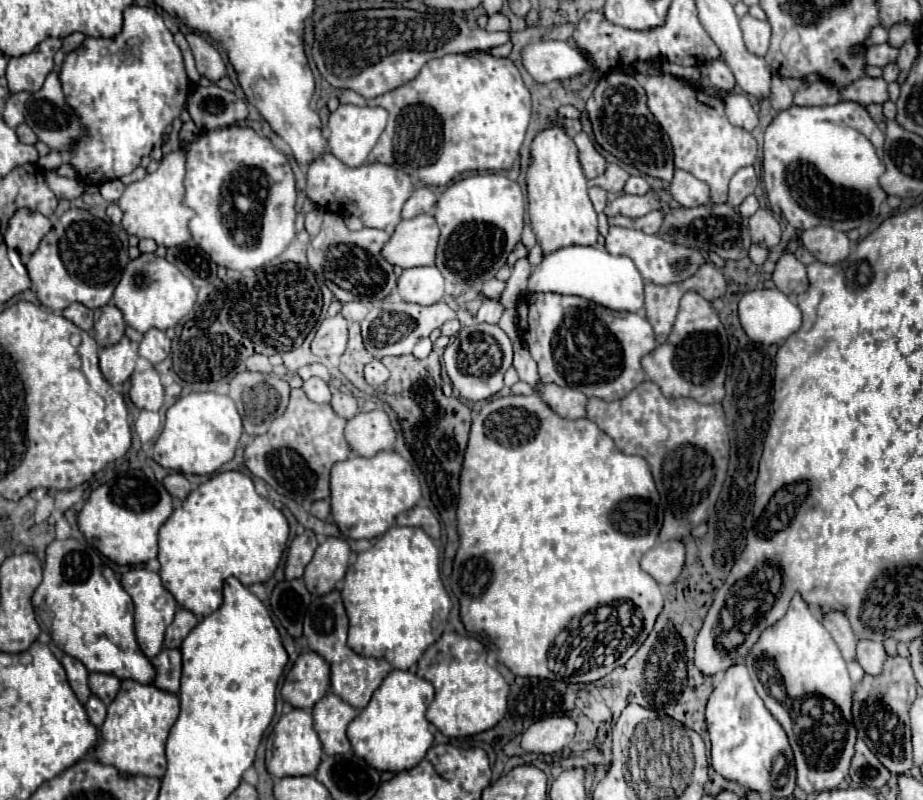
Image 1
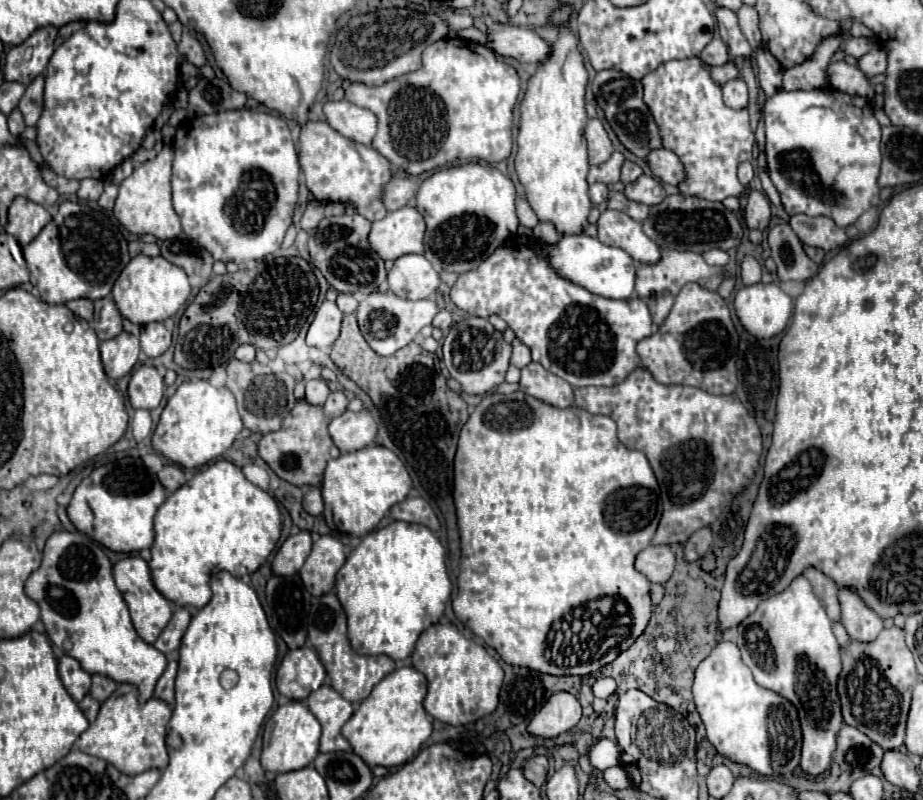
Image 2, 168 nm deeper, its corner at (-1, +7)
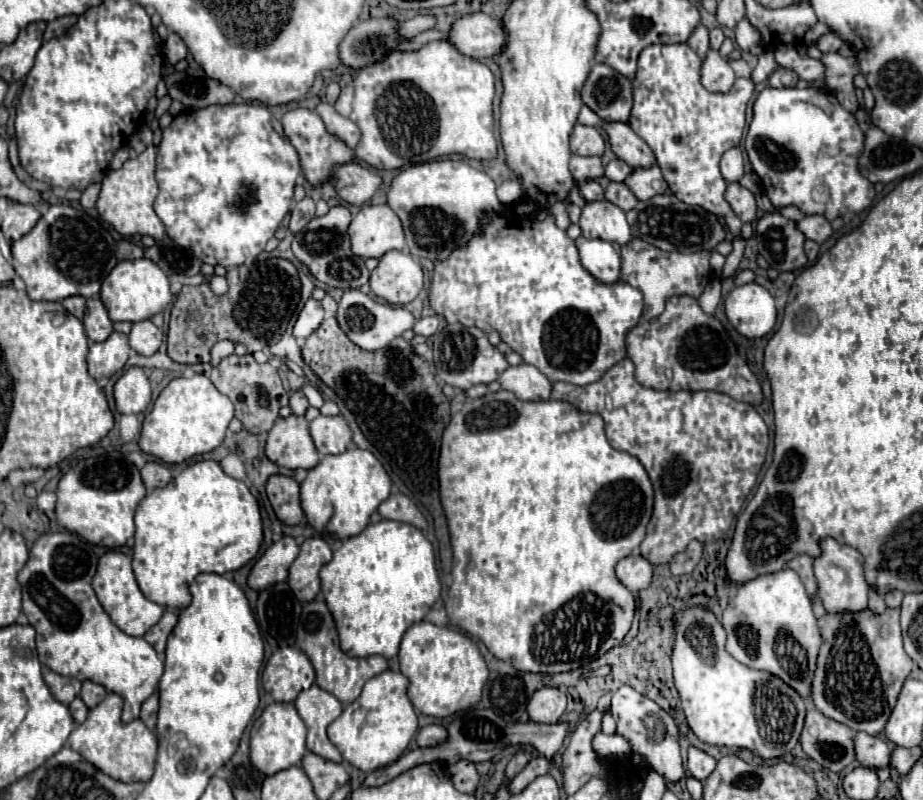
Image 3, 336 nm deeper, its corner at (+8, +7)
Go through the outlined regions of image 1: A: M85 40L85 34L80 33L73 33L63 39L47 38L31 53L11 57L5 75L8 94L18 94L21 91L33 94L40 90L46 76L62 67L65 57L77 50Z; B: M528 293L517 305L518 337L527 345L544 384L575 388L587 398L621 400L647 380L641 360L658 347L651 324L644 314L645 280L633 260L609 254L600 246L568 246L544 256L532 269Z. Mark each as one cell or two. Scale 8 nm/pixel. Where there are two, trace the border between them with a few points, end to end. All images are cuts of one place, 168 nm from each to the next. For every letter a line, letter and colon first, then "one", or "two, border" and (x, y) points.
A: two, border (62, 39), (61, 45), (53, 57), (55, 68)
B: two, border (528, 293), (554, 292), (573, 294), (617, 311), (642, 312)

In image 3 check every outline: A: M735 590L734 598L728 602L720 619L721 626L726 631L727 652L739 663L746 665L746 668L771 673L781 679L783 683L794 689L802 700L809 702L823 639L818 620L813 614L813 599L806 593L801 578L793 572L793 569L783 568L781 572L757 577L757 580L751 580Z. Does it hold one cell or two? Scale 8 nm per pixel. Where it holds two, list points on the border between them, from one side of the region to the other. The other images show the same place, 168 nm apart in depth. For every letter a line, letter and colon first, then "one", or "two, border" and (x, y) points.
A: one

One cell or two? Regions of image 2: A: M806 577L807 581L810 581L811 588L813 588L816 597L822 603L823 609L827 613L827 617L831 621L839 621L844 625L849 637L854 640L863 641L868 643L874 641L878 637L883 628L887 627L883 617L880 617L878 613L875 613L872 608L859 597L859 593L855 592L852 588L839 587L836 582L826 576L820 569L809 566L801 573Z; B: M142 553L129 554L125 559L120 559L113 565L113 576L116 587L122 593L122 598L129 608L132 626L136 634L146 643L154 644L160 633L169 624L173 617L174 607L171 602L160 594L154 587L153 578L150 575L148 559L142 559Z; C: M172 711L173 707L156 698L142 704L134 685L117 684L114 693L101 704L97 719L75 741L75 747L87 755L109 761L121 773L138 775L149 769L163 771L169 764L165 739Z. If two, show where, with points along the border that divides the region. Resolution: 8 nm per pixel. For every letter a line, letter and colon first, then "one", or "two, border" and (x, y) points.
A: two, border (839, 587), (836, 595), (839, 602), (840, 621)
B: one
C: one

